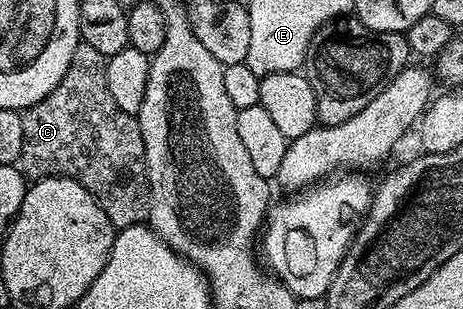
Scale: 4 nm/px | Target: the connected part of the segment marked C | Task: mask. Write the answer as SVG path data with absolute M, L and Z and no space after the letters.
M79 42L72 54L72 62L68 62L68 70L64 78L60 78L56 90L52 90L48 98L22 112L24 146L20 167L31 181L63 176L80 182L80 186L84 186L84 190L96 198L115 229L121 230L143 223L149 217L150 179L146 176L144 138L140 134L137 119L131 113L120 110L120 106L112 102L112 94L108 94L106 61L107 57L102 56L100 50Z

